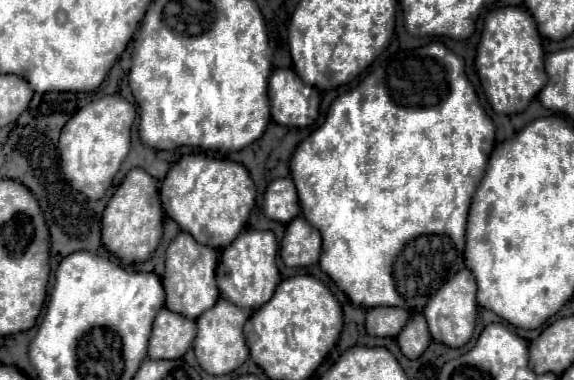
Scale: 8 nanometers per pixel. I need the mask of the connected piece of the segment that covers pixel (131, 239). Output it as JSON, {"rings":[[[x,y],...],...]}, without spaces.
{"rings":[[[130,169],[112,195],[102,215],[102,243],[122,263],[148,261],[162,239],[162,203],[158,197],[158,181],[144,169]]]}

